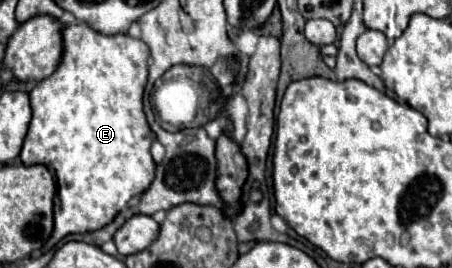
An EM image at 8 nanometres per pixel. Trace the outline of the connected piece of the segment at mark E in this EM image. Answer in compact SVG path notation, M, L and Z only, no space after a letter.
M87 24L61 30L63 56L57 70L29 94L33 120L23 142L25 166L45 164L57 178L59 212L45 246L53 248L67 234L103 228L129 200L153 182L155 162L149 154L155 134L143 112L149 48L127 34L105 36Z

